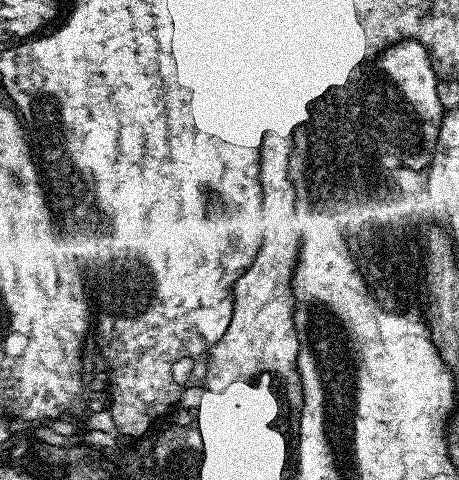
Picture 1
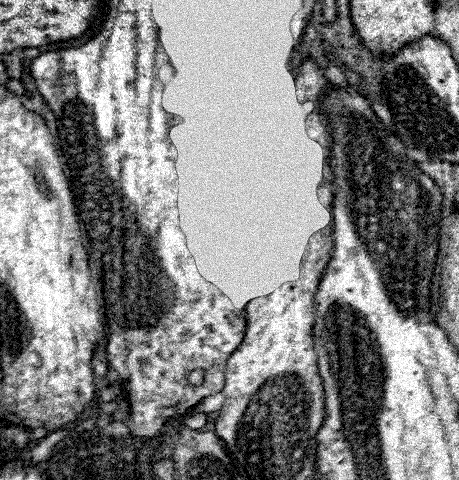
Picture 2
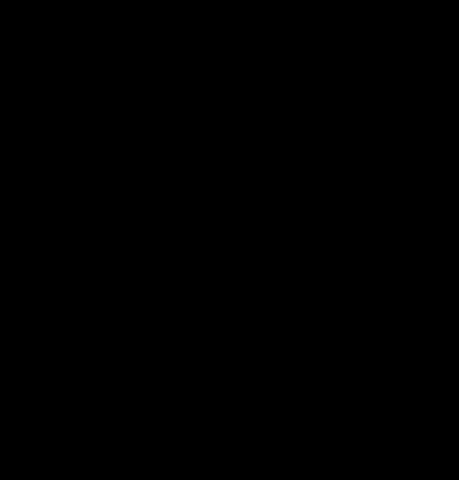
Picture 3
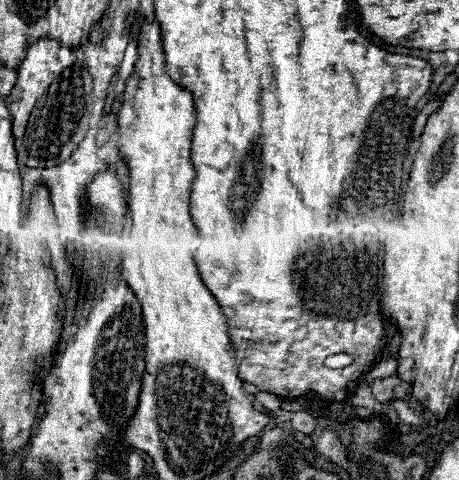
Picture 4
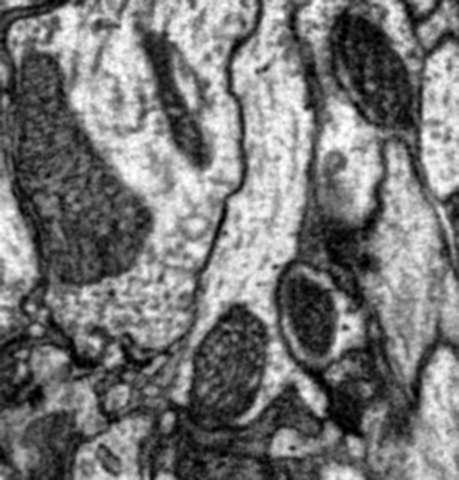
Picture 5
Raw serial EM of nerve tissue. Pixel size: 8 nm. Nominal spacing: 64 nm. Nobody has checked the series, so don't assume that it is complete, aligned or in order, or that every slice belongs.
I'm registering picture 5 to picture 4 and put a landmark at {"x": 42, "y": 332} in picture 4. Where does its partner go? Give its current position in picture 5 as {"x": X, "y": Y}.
{"x": 398, "y": 287}

